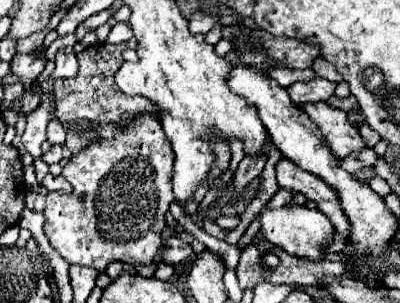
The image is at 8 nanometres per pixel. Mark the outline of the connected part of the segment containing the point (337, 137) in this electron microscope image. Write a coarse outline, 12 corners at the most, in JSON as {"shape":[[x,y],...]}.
{"shape":[[308,103],[310,119],[324,131],[340,159],[366,149],[344,111]]}

